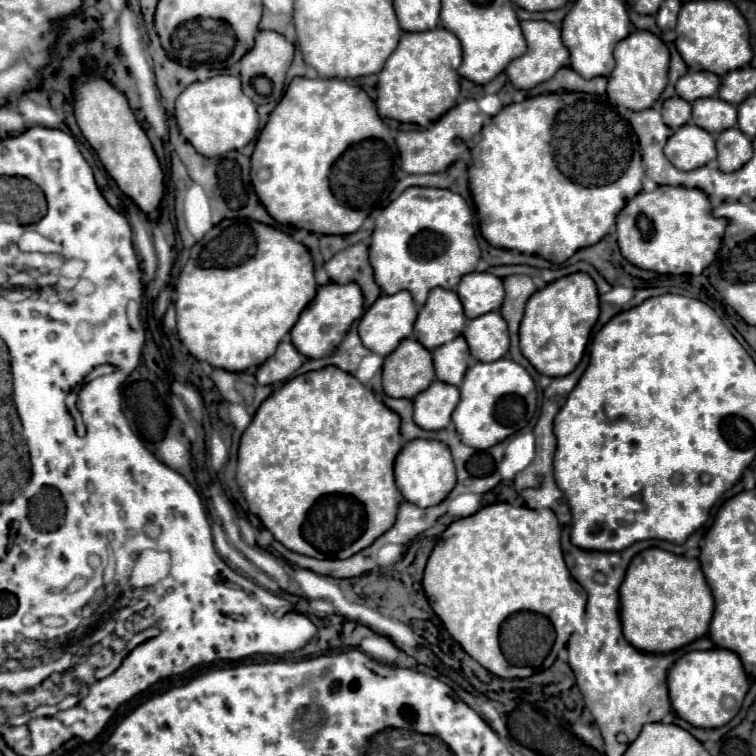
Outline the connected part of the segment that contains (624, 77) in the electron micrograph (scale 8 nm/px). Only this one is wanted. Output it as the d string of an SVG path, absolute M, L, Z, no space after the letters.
M633 31L629 37L615 45L615 69L607 77L607 95L615 105L643 111L649 109L661 95L667 85L667 71L669 71L669 49L665 43L649 33L649 31Z

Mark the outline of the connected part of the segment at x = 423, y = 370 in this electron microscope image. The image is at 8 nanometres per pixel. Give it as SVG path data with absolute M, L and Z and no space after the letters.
M403 339L399 347L385 357L383 389L389 397L413 399L435 379L431 351L415 339Z

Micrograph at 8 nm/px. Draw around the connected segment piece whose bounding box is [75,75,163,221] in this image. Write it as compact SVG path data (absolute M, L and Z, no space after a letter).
M83 75L75 85L75 117L83 137L97 151L105 171L117 183L121 193L133 199L133 203L151 221L157 221L163 199L163 171L151 147L151 141L129 109L125 95L99 77Z

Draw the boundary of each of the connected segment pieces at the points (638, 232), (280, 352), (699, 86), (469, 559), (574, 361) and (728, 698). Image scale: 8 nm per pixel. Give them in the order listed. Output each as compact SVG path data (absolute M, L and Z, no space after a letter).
M661 185L651 193L641 191L635 195L623 211L617 215L617 243L627 261L641 269L649 269L655 273L669 273L669 275L701 275L701 271L715 259L715 253L721 245L723 233L727 229L729 221L717 219L711 213L711 203L707 195L701 189L687 189L687 187L673 187L673 185Z
M285 337L275 355L271 355L259 369L257 369L257 381L261 385L271 385L275 381L287 381L301 365L303 365L305 357L295 349L295 345L291 343L289 337Z
M689 71L677 81L675 89L677 95L685 101L695 101L699 97L715 97L719 89L719 77L707 71Z
M493 503L479 509L475 515L453 521L443 531L429 557L423 583L431 609L443 621L449 635L485 669L505 679L517 679L521 665L529 665L537 661L537 647L543 647L541 653L545 661L545 653L549 655L547 651L549 619L557 631L557 651L559 651L565 645L565 639L569 639L575 627L583 621L585 603L587 603L585 589L571 577L565 565L561 551L561 527L557 517L549 509L535 511L529 509L526 504L515 506L511 503Z
M573 273L561 277L529 297L519 331L521 351L539 373L549 377L565 377L579 365L597 317L599 293L591 275Z
M729 649L689 651L675 661L669 671L669 697L675 713L687 723L703 729L713 729L729 723L741 709L743 697L749 691L749 681L741 659Z

